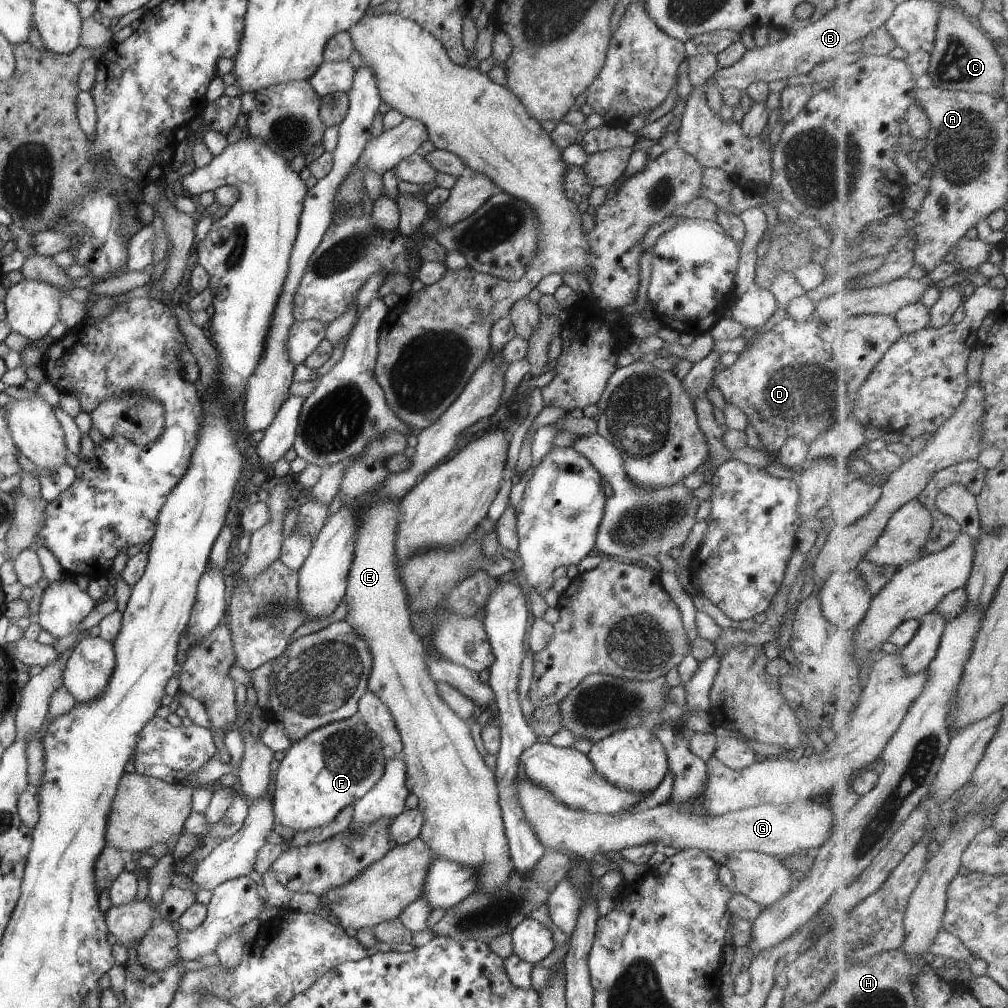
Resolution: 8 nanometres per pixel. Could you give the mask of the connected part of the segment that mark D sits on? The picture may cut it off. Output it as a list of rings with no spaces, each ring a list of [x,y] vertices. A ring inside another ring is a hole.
[[[781,315],[770,330],[746,340],[748,344],[738,353],[736,361],[714,374],[707,390],[710,386],[717,388],[725,403],[729,402],[745,414],[768,453],[775,455],[788,437],[803,439],[809,446],[833,421],[847,420],[853,416],[860,401],[861,389],[874,368],[886,356],[886,352],[902,336],[894,315],[855,315],[831,319],[820,325],[811,317],[803,322],[795,322],[792,318]]]

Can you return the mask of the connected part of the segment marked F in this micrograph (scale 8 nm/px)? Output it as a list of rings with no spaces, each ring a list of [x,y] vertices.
[[[347,717],[308,732],[302,739],[289,745],[274,764],[277,770],[275,790],[270,800],[274,822],[279,822],[291,834],[319,828],[331,822],[341,808],[355,804],[378,781],[385,763],[381,741],[362,722],[353,722]]]

